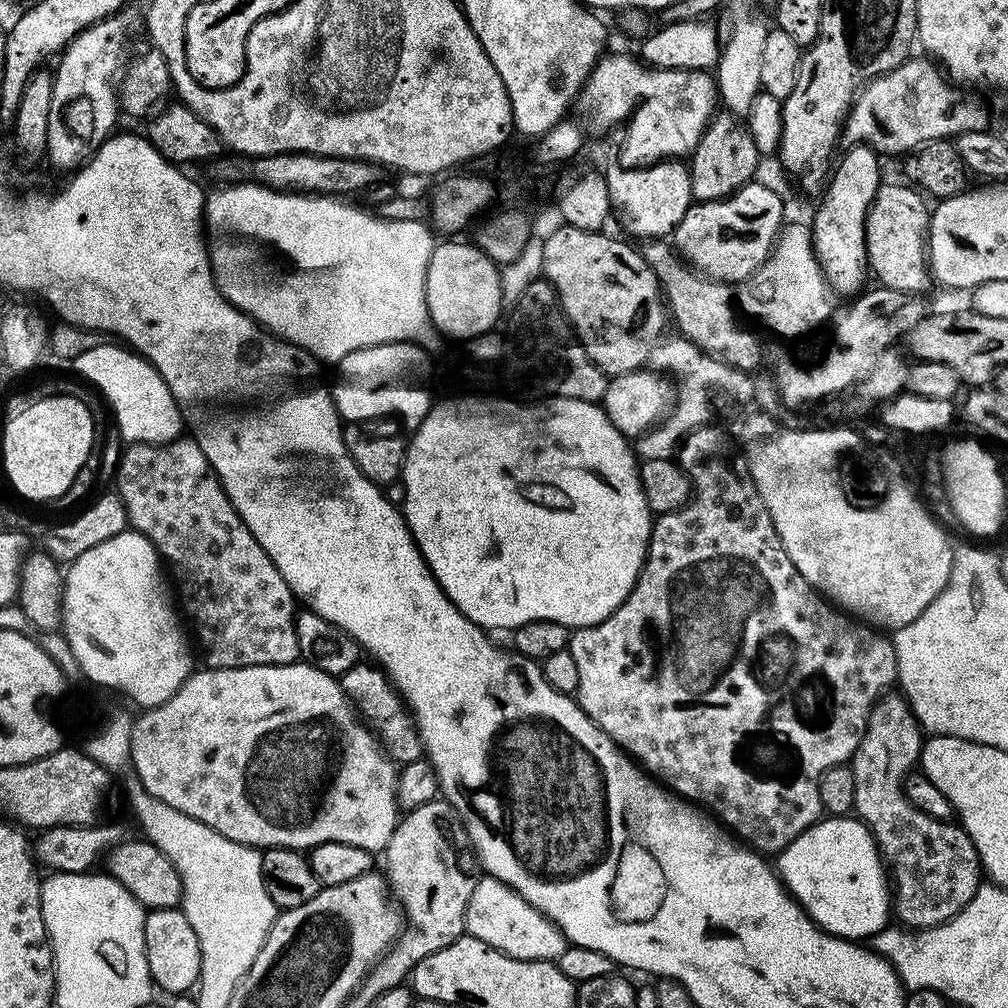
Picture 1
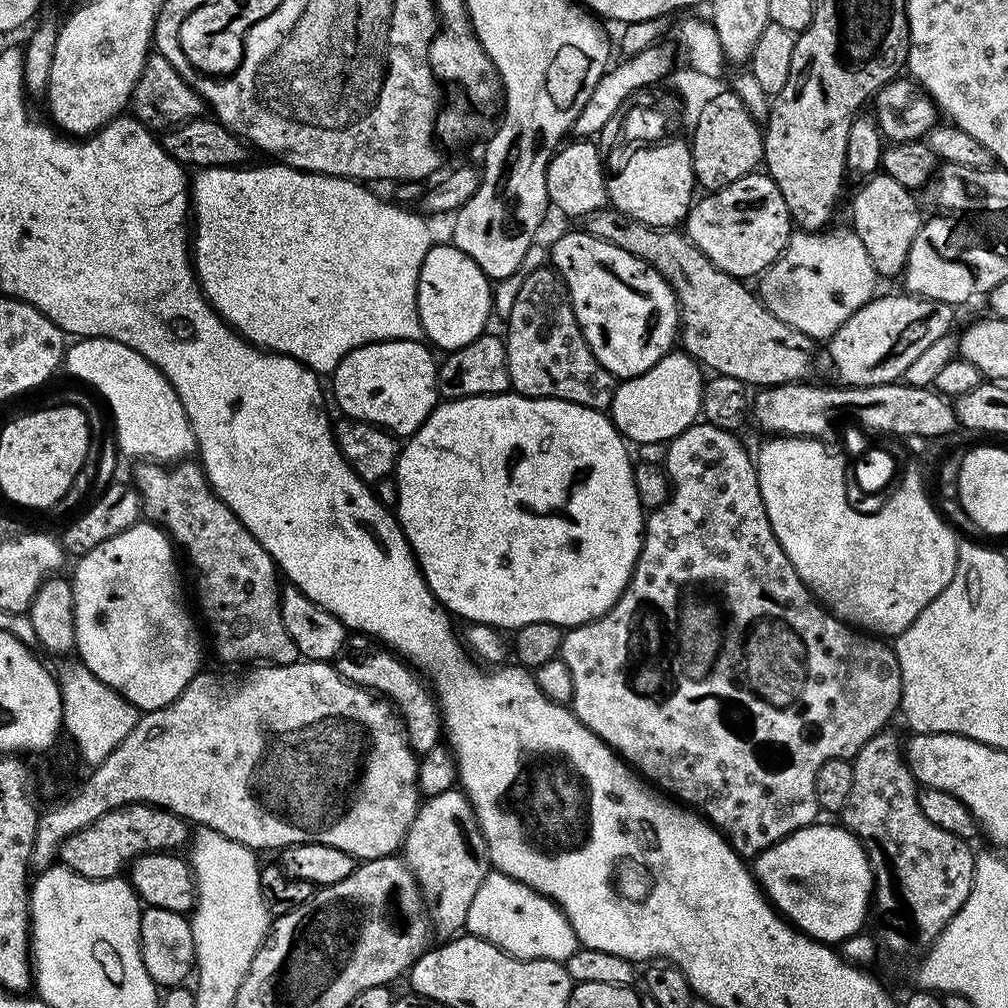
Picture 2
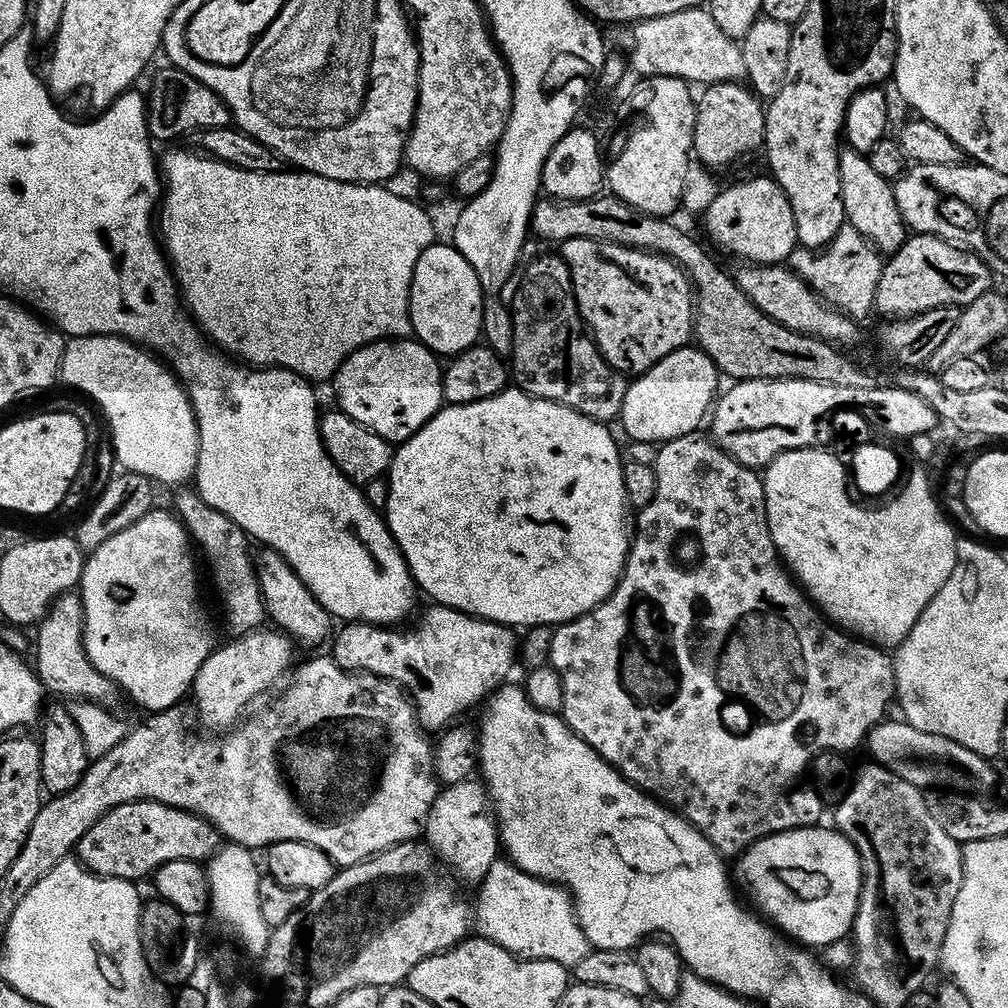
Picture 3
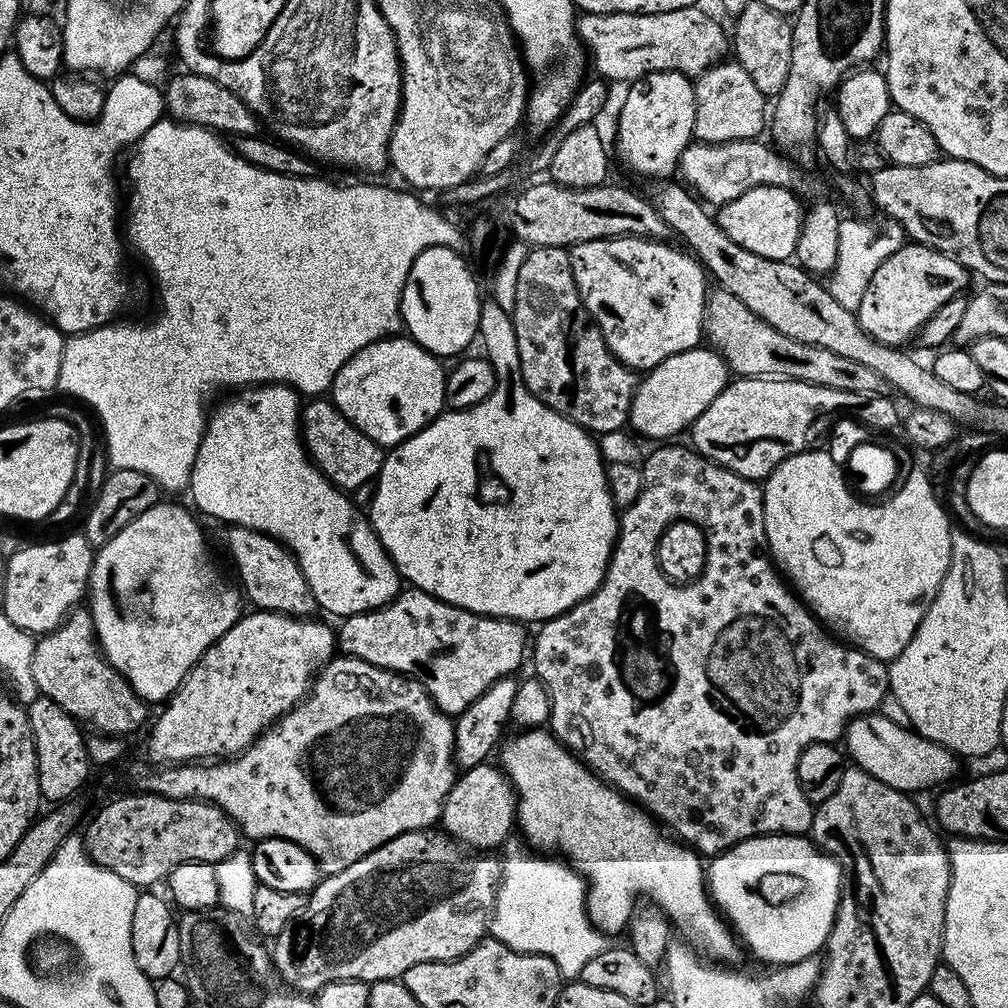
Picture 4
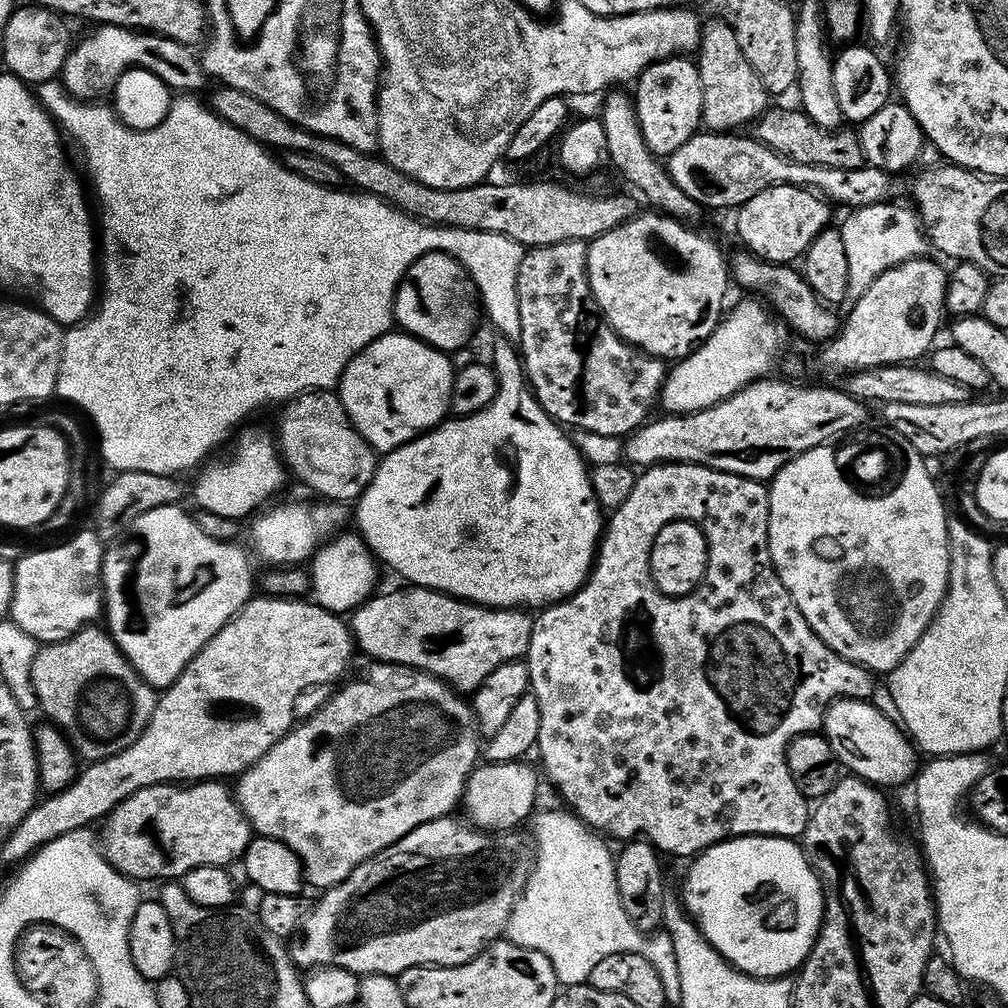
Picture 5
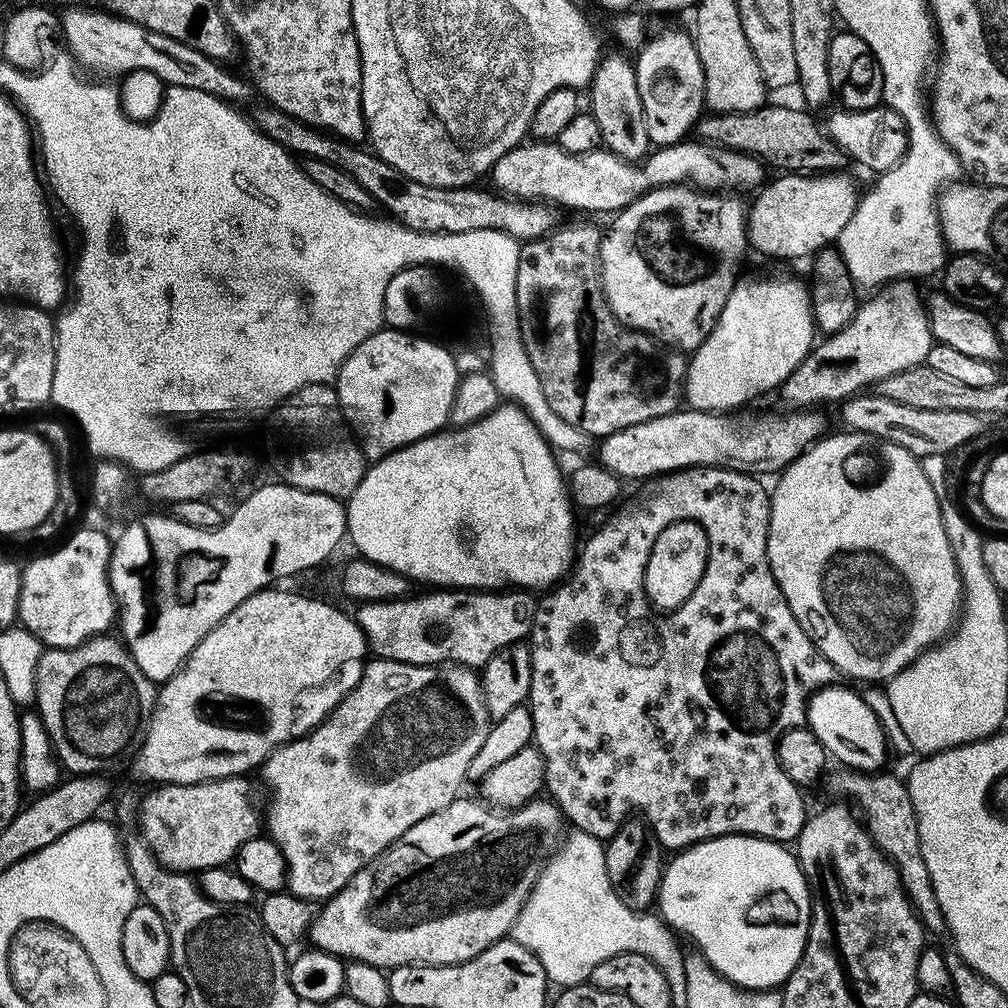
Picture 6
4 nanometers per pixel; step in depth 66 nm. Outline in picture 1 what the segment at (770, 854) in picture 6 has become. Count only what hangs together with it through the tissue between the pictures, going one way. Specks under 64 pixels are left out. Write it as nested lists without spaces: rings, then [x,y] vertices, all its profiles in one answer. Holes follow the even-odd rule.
[[[828,816],[811,824],[774,860],[789,896],[807,912],[816,927],[853,942],[871,938],[890,920],[890,884],[876,840],[859,818]]]

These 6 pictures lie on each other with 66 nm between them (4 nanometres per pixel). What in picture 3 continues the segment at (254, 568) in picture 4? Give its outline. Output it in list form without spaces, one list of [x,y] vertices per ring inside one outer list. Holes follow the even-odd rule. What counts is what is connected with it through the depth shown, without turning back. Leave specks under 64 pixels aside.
[[[261,549],[257,553],[255,565],[257,568],[257,576],[259,578],[260,589],[264,600],[265,615],[269,621],[273,620],[273,624],[277,629],[284,631],[293,641],[296,641],[306,646],[316,646],[329,639],[331,635],[334,620],[329,612],[325,610],[320,602],[310,593],[309,588],[297,576],[297,572],[293,570],[289,563],[286,562],[281,555],[272,549]]]

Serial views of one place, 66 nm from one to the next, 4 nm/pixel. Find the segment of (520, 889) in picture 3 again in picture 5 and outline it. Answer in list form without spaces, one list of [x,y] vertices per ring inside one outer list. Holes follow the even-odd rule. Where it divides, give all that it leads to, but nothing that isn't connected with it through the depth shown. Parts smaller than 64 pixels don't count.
[[[571,811],[548,812],[544,820],[552,824],[544,844],[536,852],[528,880],[510,910],[506,938],[512,944],[546,954],[561,985],[583,984],[590,970],[609,954],[637,952],[649,960],[662,978],[669,1005],[679,1005],[681,979],[671,939],[663,930],[647,936],[638,931],[626,914],[616,889],[616,861],[613,849],[603,844],[595,831]]]

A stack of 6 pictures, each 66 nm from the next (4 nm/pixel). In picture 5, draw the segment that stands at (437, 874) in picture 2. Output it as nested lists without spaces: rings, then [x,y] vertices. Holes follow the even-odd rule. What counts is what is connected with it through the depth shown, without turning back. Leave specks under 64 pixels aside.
[[[523,759],[507,760],[501,764],[477,763],[464,783],[462,797],[463,815],[475,827],[493,834],[505,833],[520,824],[532,812],[536,804],[536,772],[524,765]]]

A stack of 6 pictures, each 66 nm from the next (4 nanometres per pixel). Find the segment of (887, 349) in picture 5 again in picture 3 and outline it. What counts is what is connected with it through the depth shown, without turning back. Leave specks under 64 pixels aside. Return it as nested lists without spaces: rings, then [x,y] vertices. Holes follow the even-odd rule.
[[[912,234],[881,267],[874,308],[884,318],[907,318],[931,308],[963,306],[989,291],[992,280],[994,273],[972,252],[937,236]]]

